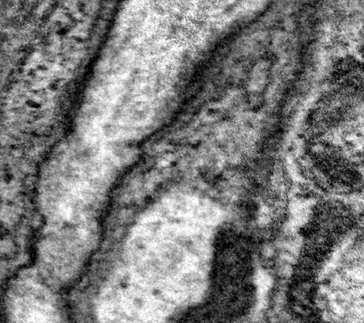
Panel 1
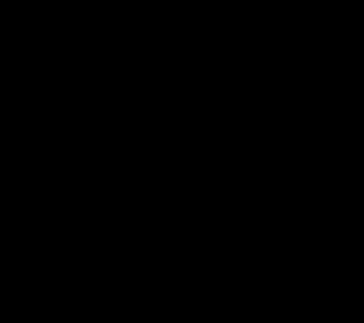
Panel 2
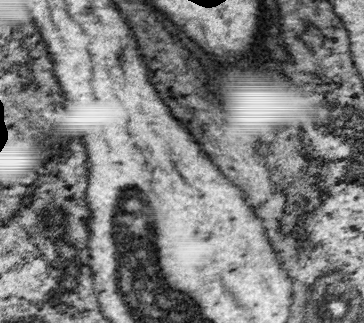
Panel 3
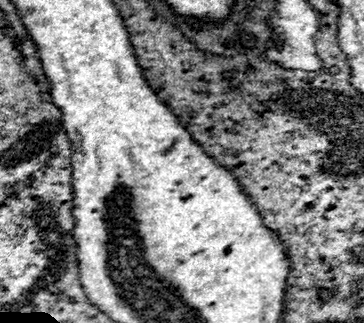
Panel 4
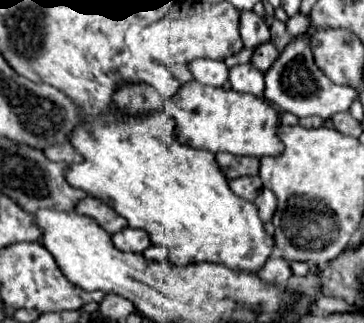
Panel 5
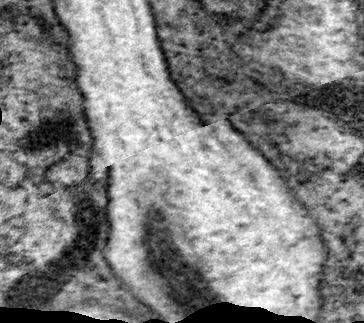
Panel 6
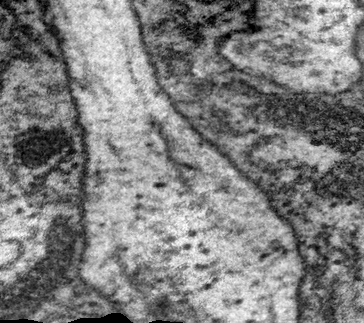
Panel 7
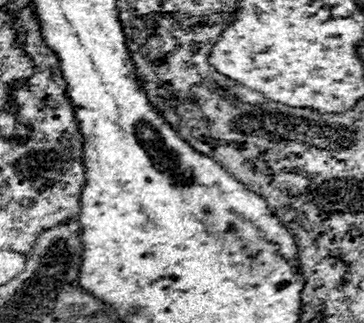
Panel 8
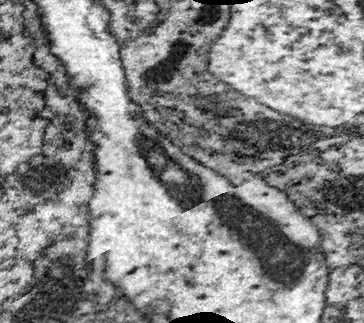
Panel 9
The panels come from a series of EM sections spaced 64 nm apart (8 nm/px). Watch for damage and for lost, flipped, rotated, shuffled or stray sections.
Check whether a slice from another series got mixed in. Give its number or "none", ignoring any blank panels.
5

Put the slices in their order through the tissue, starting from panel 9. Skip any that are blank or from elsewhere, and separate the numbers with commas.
9, 8, 7, 6, 4, 3, 1

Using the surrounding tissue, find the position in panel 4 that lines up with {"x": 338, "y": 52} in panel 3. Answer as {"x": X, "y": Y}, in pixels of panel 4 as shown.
{"x": 323, "y": 38}

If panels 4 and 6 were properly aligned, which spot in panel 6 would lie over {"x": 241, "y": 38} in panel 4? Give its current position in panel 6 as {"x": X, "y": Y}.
{"x": 269, "y": 40}

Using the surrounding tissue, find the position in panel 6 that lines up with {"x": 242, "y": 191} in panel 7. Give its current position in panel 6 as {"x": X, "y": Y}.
{"x": 270, "y": 179}

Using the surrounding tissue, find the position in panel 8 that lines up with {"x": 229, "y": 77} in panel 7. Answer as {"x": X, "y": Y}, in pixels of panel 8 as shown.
{"x": 221, "y": 86}

